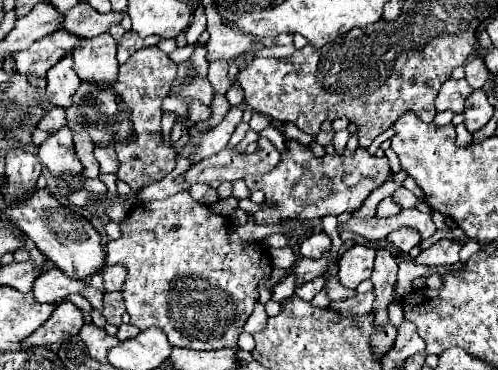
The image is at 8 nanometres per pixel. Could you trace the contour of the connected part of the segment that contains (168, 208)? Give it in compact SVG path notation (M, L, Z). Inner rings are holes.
M181 190L169 200L141 202L121 222L121 238L105 244L105 264L121 264L127 268L123 284L123 298L127 314L133 326L147 330L151 326L161 328L171 346L217 350L223 346L237 346L237 338L245 320L253 312L253 304L259 298L257 284L271 274L271 258L259 242L231 242L229 230L235 224L231 218L213 212L207 204L195 202L189 190Z

